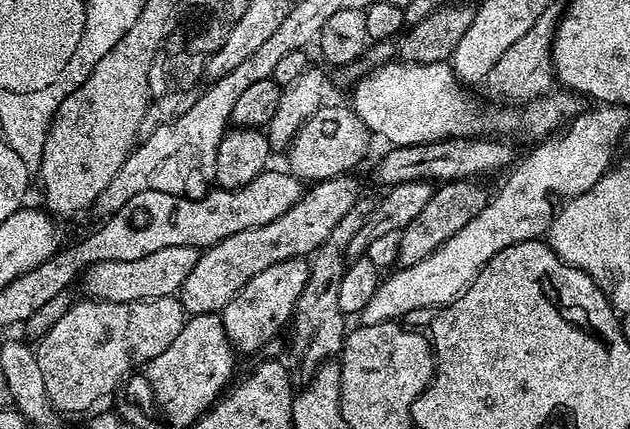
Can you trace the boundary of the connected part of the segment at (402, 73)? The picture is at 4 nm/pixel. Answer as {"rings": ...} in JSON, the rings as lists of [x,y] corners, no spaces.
{"rings":[[[446,62],[379,64],[367,71],[353,88],[355,114],[375,137],[383,136],[387,145],[396,148],[451,140],[454,136],[482,138],[487,134],[510,134],[506,132],[519,132],[530,142],[541,142],[573,120],[584,108],[583,101],[569,90],[551,90],[521,107],[485,108],[470,97],[471,89],[459,80],[453,67]]]}

